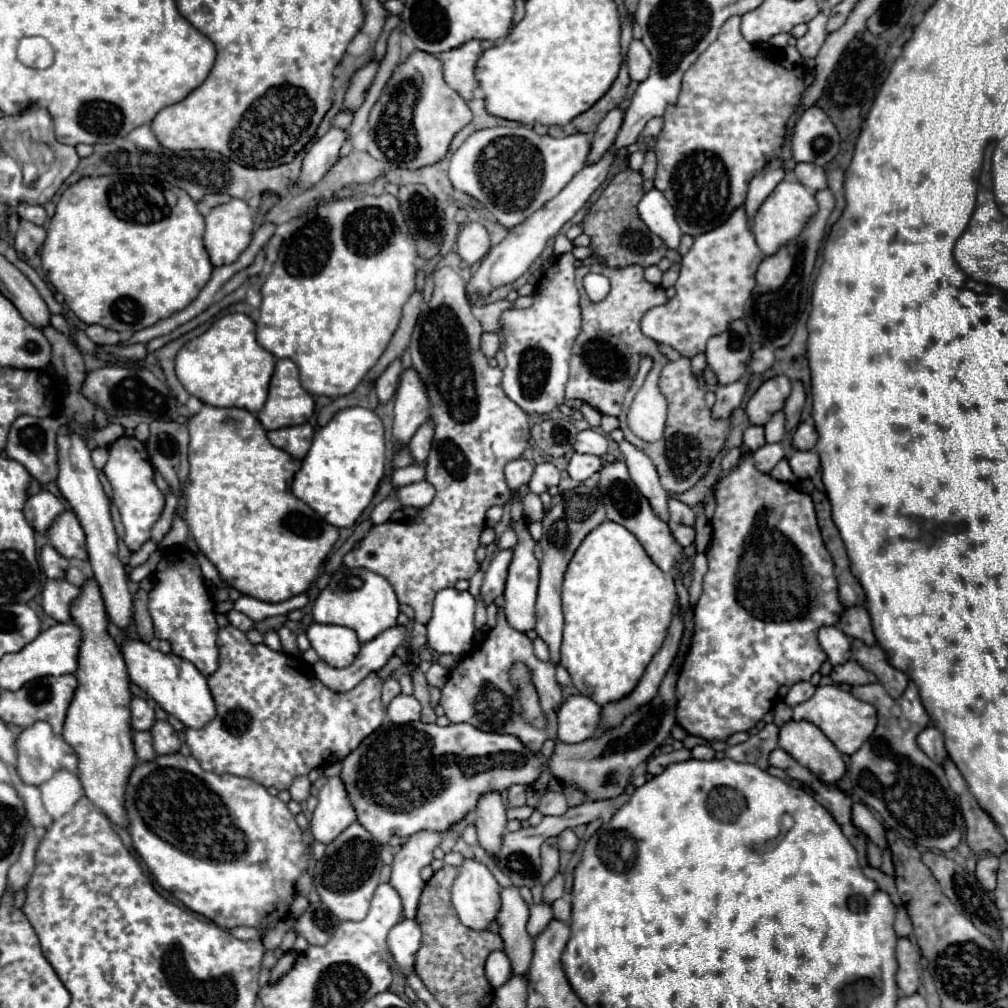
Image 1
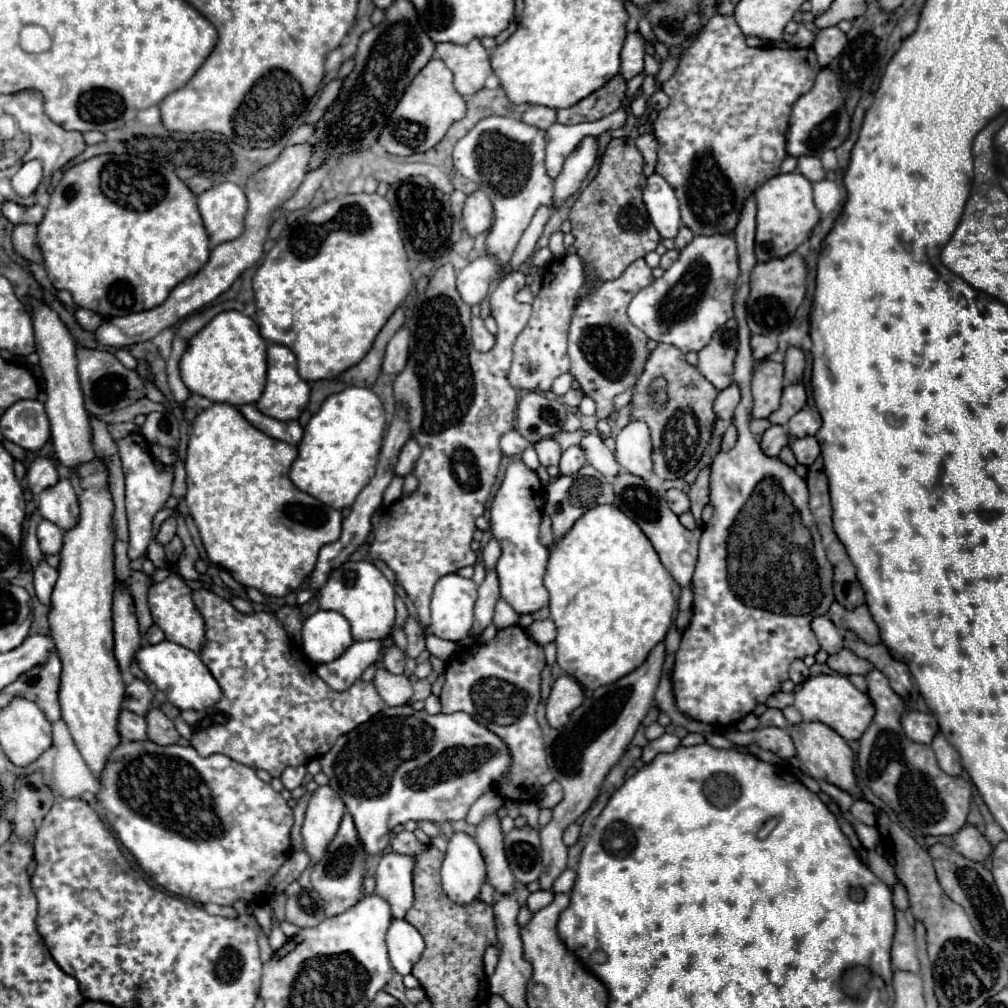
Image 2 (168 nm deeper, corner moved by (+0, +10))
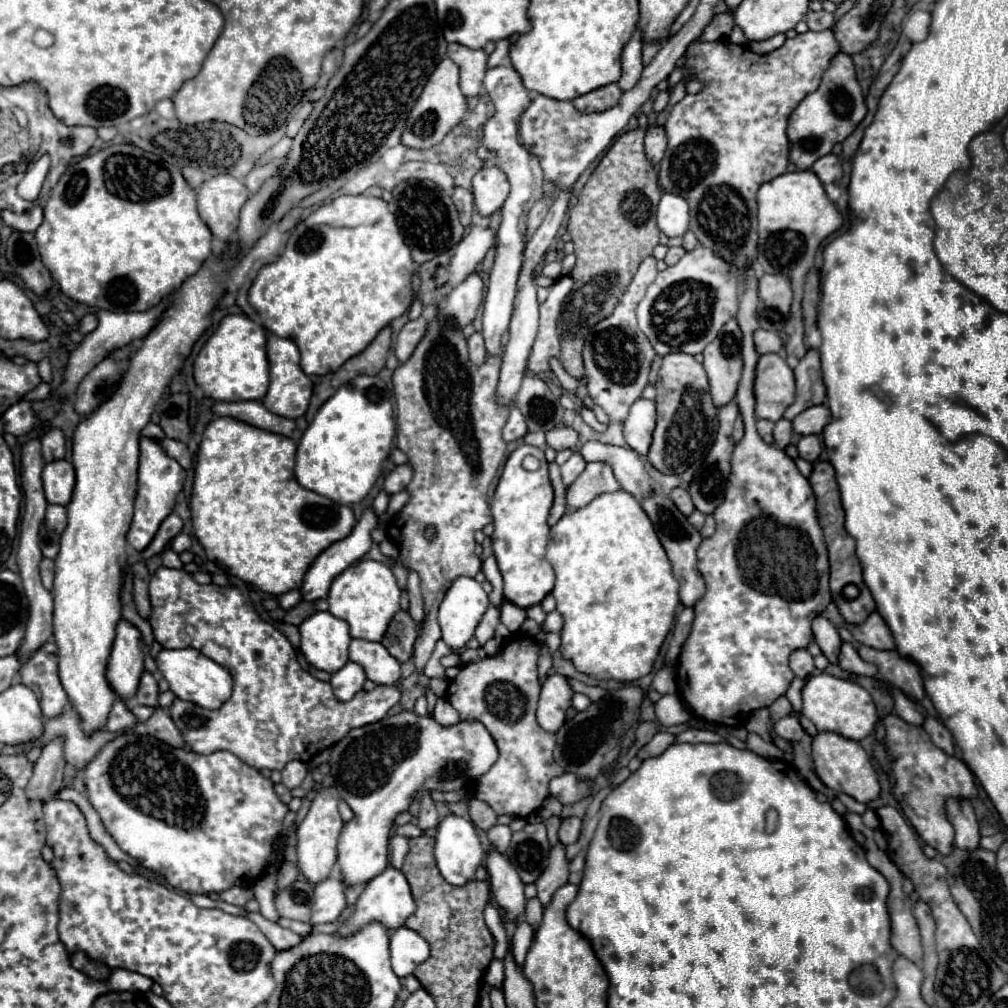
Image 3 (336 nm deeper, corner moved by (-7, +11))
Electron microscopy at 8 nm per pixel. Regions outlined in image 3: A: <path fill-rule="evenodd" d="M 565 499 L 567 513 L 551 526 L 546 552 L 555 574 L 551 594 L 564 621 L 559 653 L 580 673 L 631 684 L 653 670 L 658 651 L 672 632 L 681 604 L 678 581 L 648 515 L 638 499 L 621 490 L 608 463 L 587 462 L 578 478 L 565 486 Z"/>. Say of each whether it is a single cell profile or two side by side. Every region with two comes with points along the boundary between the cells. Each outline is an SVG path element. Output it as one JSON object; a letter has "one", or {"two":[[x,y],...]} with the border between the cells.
{"A":{"two":[[620,490],[599,494],[584,506],[567,512]]}}

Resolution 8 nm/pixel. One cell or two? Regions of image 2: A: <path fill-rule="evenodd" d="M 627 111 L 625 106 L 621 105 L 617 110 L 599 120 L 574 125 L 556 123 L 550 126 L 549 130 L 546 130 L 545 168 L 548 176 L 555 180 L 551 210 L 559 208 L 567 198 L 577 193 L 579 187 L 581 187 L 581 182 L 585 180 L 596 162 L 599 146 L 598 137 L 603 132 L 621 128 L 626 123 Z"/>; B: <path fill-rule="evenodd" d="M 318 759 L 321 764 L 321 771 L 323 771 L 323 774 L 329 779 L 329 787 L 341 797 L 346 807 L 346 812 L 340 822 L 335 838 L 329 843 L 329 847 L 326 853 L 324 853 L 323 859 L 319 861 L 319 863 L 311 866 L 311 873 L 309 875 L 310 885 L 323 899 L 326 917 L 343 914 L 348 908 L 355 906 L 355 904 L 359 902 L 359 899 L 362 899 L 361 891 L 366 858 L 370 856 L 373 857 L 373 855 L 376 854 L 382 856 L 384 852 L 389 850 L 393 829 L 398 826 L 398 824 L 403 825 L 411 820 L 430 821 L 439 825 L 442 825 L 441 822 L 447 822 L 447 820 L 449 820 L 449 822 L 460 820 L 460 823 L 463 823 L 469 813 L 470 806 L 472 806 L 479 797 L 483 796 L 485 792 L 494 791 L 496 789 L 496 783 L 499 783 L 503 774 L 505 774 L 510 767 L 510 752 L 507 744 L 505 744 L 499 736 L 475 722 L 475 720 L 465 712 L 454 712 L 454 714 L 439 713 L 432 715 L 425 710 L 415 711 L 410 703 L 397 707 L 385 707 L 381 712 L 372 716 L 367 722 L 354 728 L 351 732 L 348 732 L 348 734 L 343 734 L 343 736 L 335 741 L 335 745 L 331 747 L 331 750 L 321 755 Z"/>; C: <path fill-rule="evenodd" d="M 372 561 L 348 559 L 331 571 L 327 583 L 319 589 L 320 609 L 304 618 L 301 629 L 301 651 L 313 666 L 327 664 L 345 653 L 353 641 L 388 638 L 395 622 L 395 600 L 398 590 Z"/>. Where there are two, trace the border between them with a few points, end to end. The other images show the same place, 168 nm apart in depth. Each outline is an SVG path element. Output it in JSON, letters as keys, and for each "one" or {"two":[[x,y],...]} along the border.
{"A":{"two":[[597,137],[595,135],[587,135],[566,156],[562,168],[554,179]]},"B":{"two":[[346,811],[353,820],[358,841],[366,857]]},"C":{"two":[[319,609],[338,611],[348,622],[350,636],[354,640]]}}

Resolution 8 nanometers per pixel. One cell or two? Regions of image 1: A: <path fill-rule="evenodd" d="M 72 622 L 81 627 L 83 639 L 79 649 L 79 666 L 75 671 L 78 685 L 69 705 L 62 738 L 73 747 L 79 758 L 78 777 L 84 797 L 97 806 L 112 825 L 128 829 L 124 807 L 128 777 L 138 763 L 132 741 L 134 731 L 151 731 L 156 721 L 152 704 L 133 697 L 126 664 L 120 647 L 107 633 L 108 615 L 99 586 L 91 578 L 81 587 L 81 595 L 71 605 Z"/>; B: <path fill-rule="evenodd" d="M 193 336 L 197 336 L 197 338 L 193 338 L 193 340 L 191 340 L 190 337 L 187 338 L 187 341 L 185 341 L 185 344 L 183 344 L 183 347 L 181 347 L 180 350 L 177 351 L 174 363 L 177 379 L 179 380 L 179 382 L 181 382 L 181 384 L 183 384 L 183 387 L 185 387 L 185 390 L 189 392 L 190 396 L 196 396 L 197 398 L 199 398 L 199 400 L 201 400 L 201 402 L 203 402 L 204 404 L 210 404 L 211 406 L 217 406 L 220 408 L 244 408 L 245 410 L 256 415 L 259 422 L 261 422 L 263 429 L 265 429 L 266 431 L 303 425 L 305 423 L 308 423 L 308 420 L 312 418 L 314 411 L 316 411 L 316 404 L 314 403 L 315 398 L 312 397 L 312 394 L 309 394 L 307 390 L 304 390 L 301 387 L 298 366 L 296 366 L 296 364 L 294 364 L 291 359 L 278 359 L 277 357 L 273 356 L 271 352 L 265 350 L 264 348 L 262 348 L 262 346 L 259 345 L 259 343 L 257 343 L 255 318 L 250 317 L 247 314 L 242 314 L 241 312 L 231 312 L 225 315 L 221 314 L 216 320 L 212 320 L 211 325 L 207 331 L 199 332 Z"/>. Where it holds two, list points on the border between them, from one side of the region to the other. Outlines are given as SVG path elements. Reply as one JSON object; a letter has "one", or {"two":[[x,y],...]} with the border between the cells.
{"A":{"two":[[132,696],[129,707],[131,726],[134,730]]},"B":{"two":[[278,359],[267,386],[266,400],[260,409],[254,413]]}}

